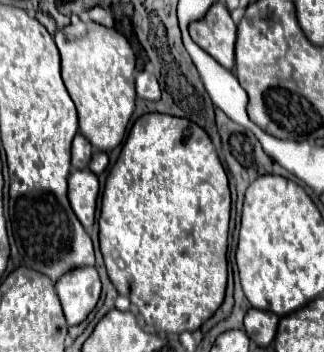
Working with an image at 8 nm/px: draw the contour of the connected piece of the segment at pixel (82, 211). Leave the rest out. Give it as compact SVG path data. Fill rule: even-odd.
M75 170L69 174L69 202L75 216L83 222L83 228L89 232L95 220L99 182L91 170Z

